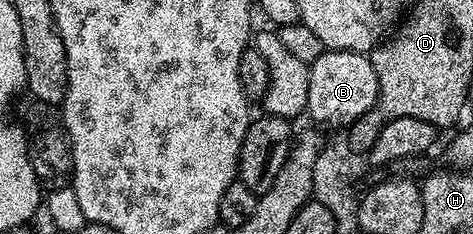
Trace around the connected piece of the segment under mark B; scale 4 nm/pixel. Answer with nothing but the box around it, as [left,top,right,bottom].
[307,50,377,128]

